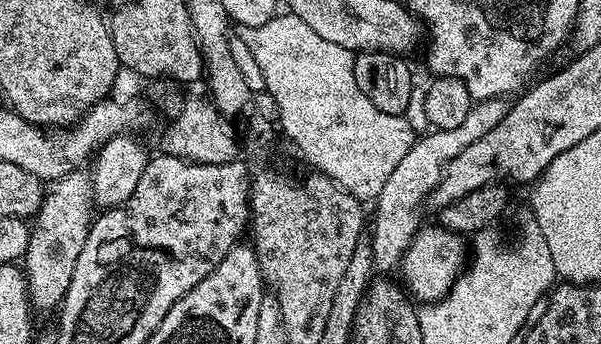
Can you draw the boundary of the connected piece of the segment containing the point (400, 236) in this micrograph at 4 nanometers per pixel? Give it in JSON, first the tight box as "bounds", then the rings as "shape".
{"bounds":[370,98,510,272],"shape":[[[491,98],[481,102],[473,101],[472,107],[461,125],[445,131],[433,129],[430,134],[417,137],[413,147],[402,157],[382,187],[382,192],[374,201],[376,215],[371,215],[370,231],[372,234],[373,264],[380,272],[392,272],[399,267],[404,258],[404,249],[412,242],[412,237],[422,225],[420,205],[423,207],[444,175],[444,169],[458,156],[458,152],[466,152],[470,144],[475,144],[481,136],[486,136],[506,116],[510,105],[508,98]]]}

